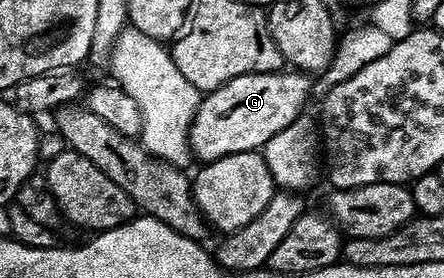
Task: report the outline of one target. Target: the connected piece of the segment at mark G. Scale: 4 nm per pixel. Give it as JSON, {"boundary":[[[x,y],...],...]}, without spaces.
{"boundary":[[[300,70],[252,72],[231,78],[208,93],[189,127],[189,150],[201,162],[236,152],[256,152],[306,111],[310,77]]]}

